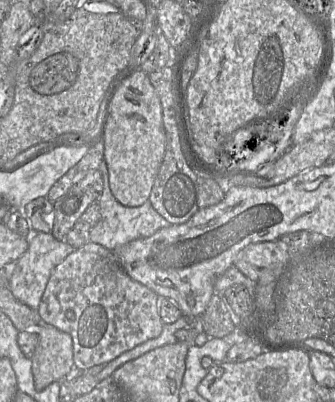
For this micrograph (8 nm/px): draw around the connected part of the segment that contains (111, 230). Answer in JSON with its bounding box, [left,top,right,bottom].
[90,169,171,251]

